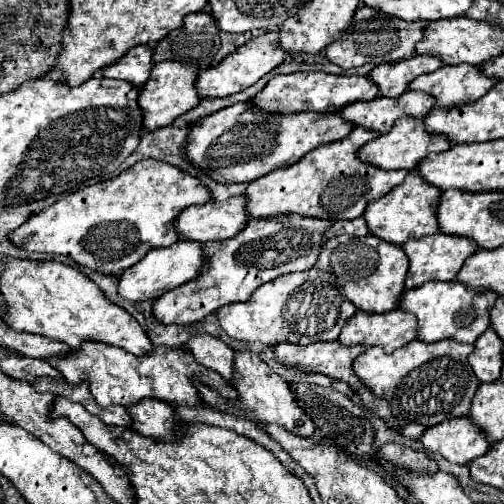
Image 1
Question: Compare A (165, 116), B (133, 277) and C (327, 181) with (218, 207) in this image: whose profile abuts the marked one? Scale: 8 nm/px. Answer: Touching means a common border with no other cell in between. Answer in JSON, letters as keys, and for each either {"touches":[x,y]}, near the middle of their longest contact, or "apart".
{"A":"apart","B":{"touches":[192,240]},"C":{"touches":[246,205]}}

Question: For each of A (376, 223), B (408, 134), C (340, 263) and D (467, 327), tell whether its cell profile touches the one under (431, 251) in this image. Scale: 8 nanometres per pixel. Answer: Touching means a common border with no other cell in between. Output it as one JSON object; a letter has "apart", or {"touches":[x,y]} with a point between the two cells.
{"A":{"touches":[420,237]},"B":"apart","C":{"touches":[408,266]},"D":{"touches":[430,280]}}

